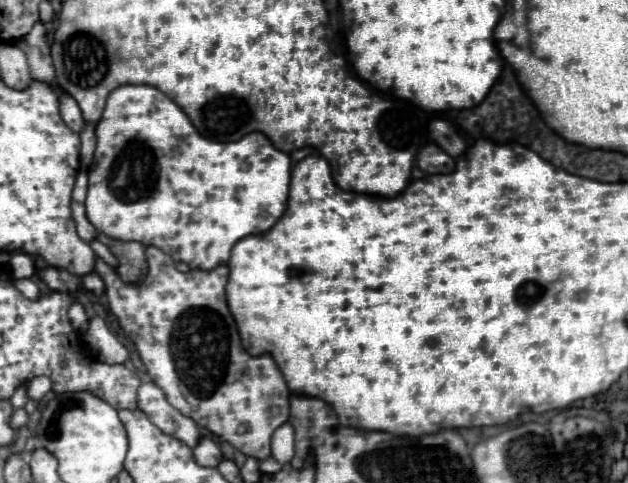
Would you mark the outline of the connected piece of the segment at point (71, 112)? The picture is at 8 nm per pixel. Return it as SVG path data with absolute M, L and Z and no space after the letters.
M69 95L61 97L61 113L63 113L63 121L67 123L68 127L71 127L71 130L79 133L84 128L84 119L80 108L75 99L71 99Z

